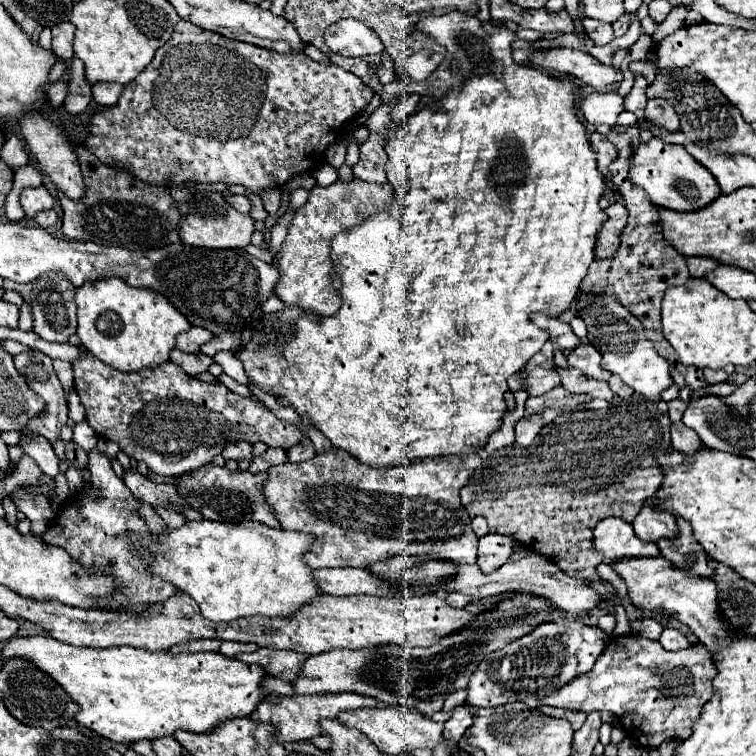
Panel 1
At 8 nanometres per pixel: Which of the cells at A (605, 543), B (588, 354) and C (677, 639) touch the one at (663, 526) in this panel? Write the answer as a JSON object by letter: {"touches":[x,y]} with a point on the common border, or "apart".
{"A":{"touches":[639,537]},"B":"apart","C":"apart"}

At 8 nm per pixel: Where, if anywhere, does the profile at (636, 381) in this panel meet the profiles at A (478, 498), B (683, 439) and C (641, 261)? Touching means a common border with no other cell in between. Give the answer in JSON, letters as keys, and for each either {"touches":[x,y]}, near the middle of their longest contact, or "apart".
{"A":{"touches":[645,397]},"B":"apart","C":{"touches":[636,317]}}

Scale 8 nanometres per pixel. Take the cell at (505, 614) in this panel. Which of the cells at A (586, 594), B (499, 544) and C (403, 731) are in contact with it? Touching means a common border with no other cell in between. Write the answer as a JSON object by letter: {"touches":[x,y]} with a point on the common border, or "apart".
{"A":{"touches":[533,596]},"B":"apart","C":{"touches":[409,708]}}

